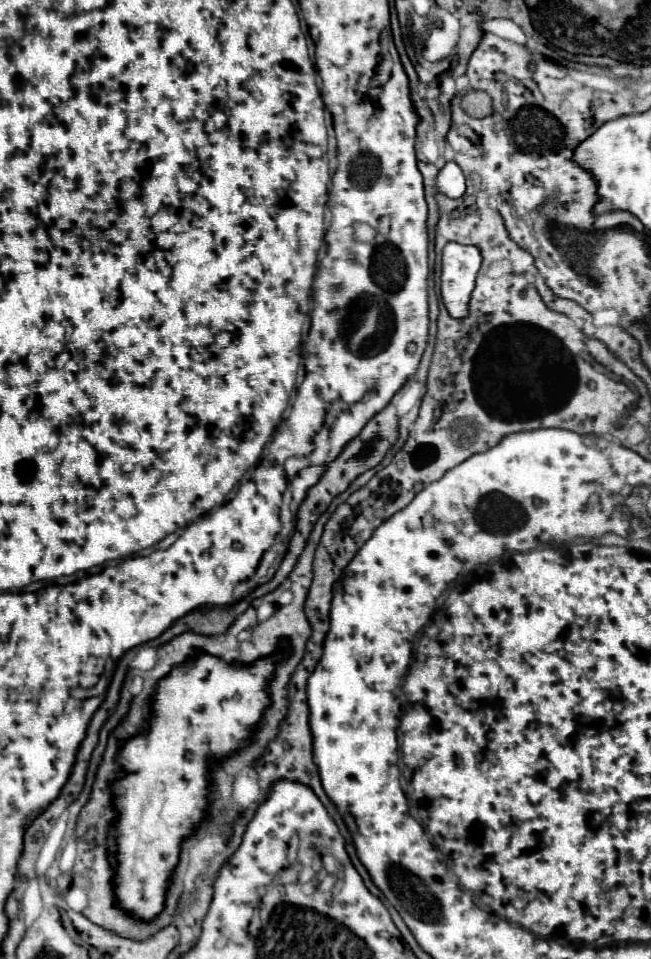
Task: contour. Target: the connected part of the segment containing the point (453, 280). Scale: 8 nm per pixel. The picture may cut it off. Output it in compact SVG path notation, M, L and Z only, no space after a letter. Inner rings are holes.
M448 243L442 253L442 301L456 319L468 315L468 299L480 269L480 251L472 245Z

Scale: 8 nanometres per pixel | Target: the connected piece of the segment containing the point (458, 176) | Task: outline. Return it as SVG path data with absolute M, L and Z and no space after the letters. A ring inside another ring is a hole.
M448 161L440 173L438 173L438 181L436 181L436 187L440 193L444 193L446 197L462 197L464 195L464 175L462 175L462 169L454 163L454 161Z

